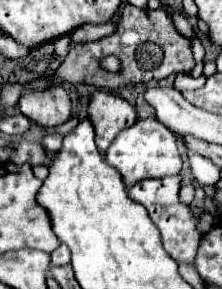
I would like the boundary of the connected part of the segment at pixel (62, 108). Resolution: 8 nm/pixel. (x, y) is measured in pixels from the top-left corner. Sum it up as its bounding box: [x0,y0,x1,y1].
[20,87,72,127]

